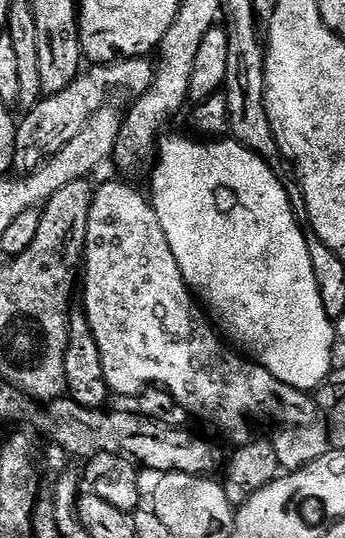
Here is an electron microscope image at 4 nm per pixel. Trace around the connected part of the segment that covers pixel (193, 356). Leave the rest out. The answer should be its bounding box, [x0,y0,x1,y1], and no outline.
[81,180,329,472]

